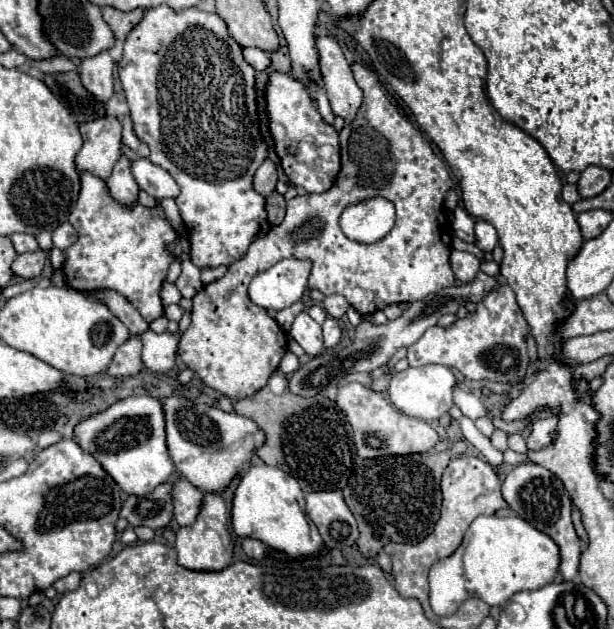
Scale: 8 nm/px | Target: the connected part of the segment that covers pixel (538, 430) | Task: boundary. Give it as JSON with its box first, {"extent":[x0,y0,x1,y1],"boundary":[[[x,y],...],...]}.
{"extent":[527,415,557,451],"boundary":[[[557,415],[535,419],[531,425],[531,435],[527,439],[527,449],[539,451],[551,443],[551,431],[557,427]]]}

